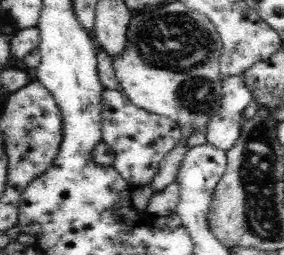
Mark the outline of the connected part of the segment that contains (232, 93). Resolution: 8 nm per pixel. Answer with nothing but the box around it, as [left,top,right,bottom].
[203,74,253,150]

